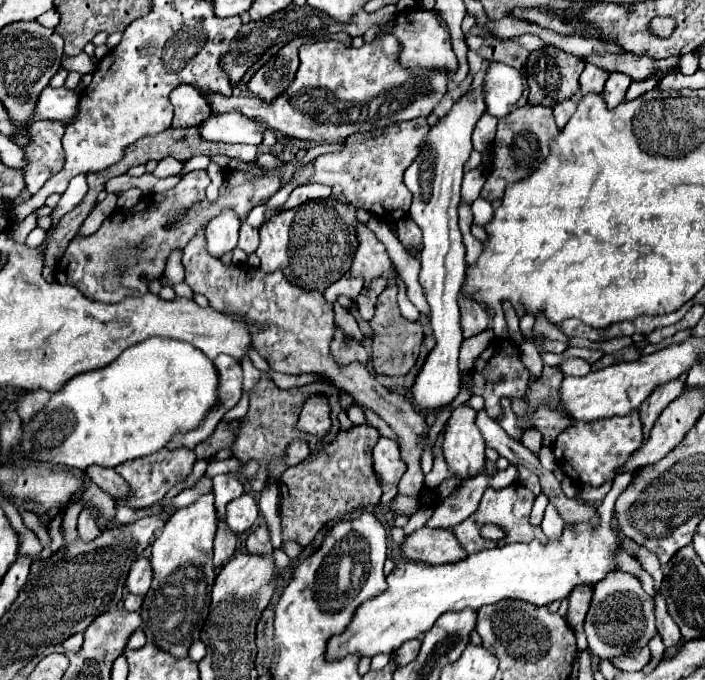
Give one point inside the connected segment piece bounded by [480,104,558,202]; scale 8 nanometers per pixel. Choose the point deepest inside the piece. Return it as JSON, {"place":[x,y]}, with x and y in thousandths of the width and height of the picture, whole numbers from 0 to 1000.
{"place":[739,210]}

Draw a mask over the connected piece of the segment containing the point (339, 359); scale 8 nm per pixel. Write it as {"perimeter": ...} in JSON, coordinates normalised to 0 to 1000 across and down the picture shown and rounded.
{"perimeter":[[[477,482],[474,500],[468,503],[468,518],[479,538],[494,538],[499,532],[522,535],[522,518],[516,515],[516,509],[502,497],[491,500],[491,491],[485,482]]]}

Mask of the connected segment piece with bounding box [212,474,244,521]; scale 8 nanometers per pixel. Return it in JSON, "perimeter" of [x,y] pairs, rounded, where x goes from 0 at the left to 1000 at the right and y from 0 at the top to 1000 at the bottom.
{"perimeter":[[[312,697],[301,703],[301,712],[304,712],[309,762],[319,766],[321,741],[340,732],[340,726],[346,726],[346,712],[332,697]]]}

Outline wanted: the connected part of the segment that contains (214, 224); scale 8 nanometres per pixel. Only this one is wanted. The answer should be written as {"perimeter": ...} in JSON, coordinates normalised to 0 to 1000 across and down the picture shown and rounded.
{"perimeter":[[[315,309],[306,321],[298,324],[292,335],[292,365],[301,376],[312,379],[318,371],[335,365],[338,338],[343,324],[332,309]]]}

